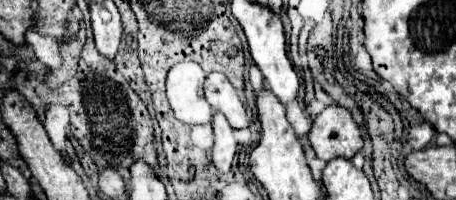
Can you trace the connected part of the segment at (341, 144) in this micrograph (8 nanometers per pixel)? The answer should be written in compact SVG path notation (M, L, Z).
M339 104L327 106L309 132L309 142L317 158L329 162L337 156L353 158L363 148L363 136L351 112Z

